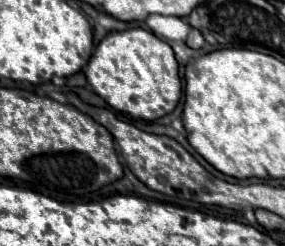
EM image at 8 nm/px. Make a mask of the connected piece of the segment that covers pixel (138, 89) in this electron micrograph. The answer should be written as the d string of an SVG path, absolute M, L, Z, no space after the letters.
M141 27L105 35L85 67L85 77L93 91L103 97L111 109L135 119L159 119L171 113L181 99L179 65L173 49L163 39Z

